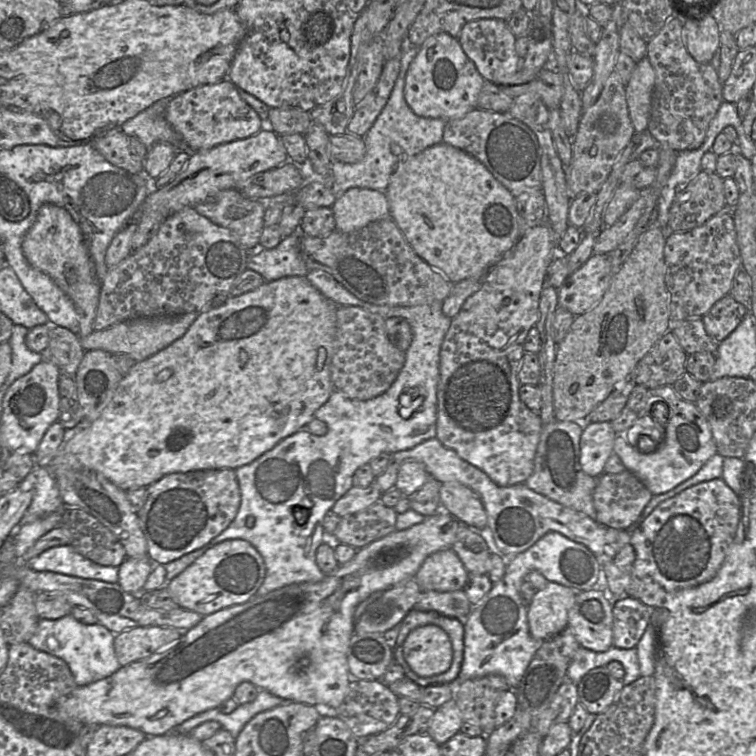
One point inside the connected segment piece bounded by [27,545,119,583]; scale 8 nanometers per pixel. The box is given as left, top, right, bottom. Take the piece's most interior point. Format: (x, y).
(64, 559)

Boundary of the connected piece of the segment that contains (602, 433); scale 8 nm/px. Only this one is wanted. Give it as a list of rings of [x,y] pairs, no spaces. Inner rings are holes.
[[[585,422],[580,440],[580,464],[585,473],[599,477],[614,453],[617,433],[611,422]]]

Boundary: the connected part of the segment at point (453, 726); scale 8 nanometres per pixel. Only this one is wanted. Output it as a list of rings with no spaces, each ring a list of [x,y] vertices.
[[[450,702],[435,710],[427,733],[436,743],[443,745],[460,732],[463,723],[458,707]]]

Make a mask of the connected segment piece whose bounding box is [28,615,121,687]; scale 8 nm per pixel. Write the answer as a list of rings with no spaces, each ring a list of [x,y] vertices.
[[[67,615],[56,620],[40,619],[28,643],[65,661],[77,687],[81,687],[107,678],[121,668],[114,649],[114,638],[115,635],[101,624],[83,624]]]

